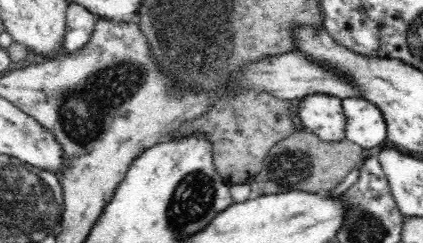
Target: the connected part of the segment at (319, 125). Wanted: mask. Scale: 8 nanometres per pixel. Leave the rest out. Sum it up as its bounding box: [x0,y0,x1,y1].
[296,94,346,142]

